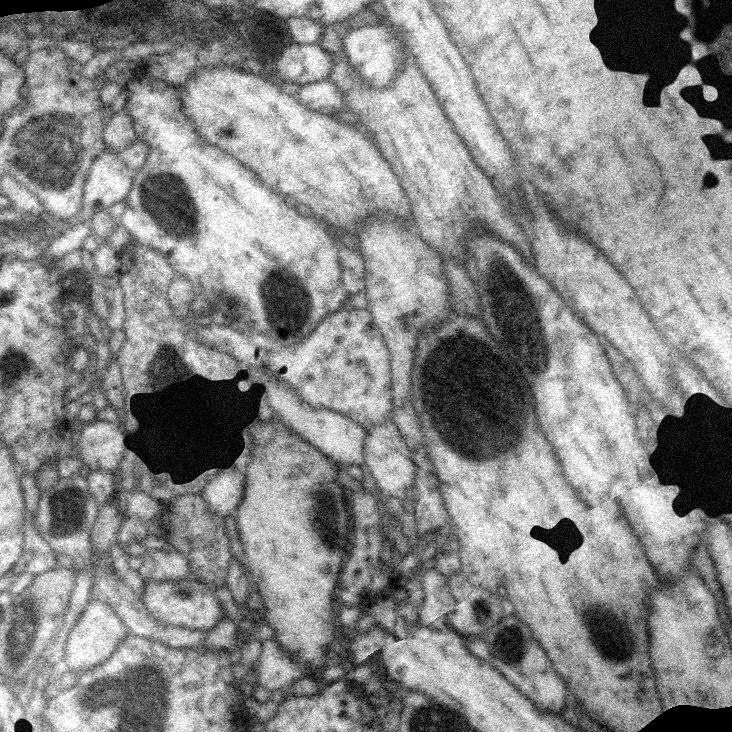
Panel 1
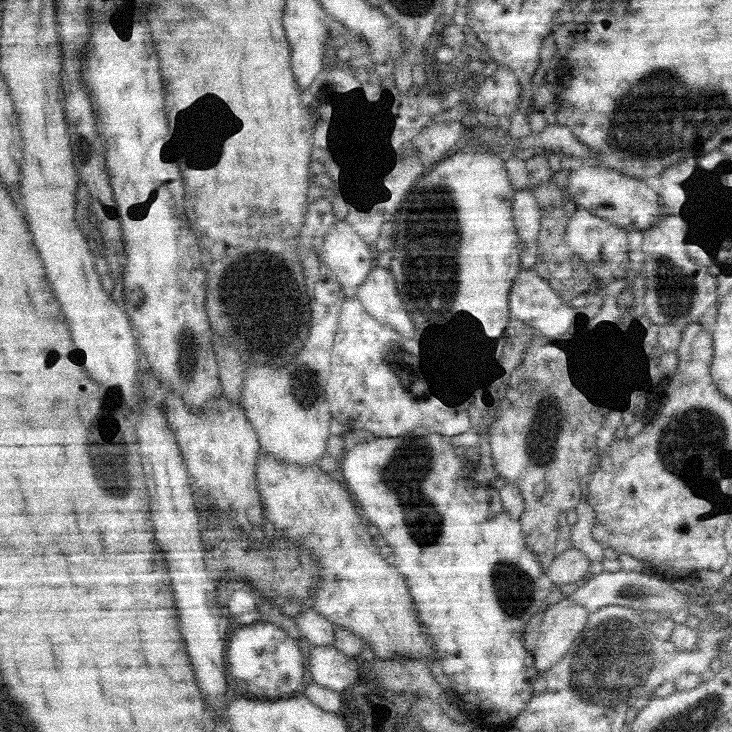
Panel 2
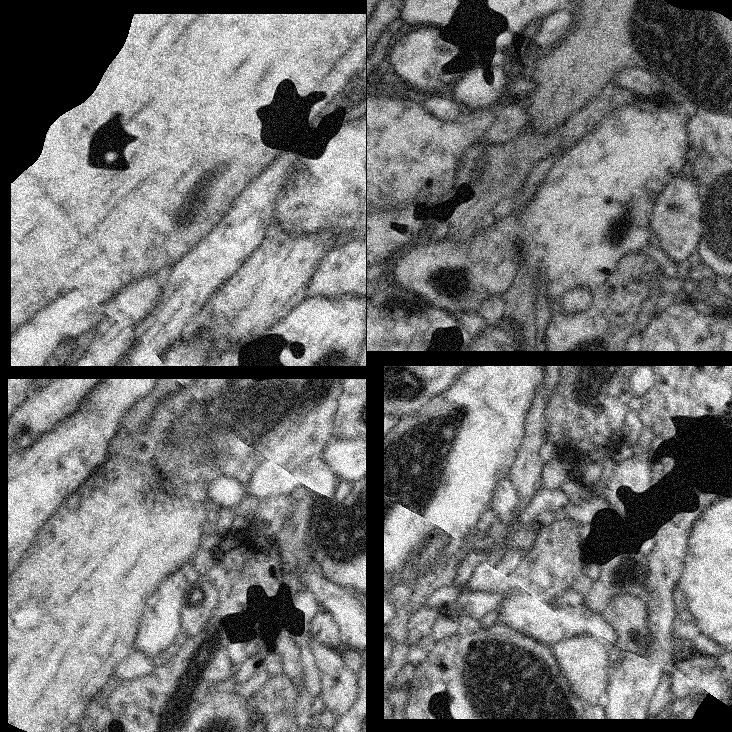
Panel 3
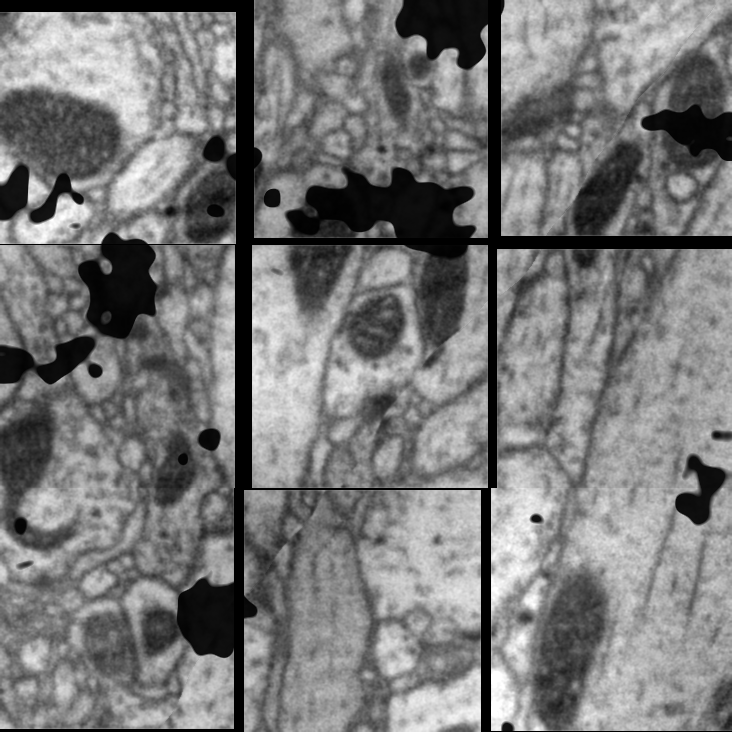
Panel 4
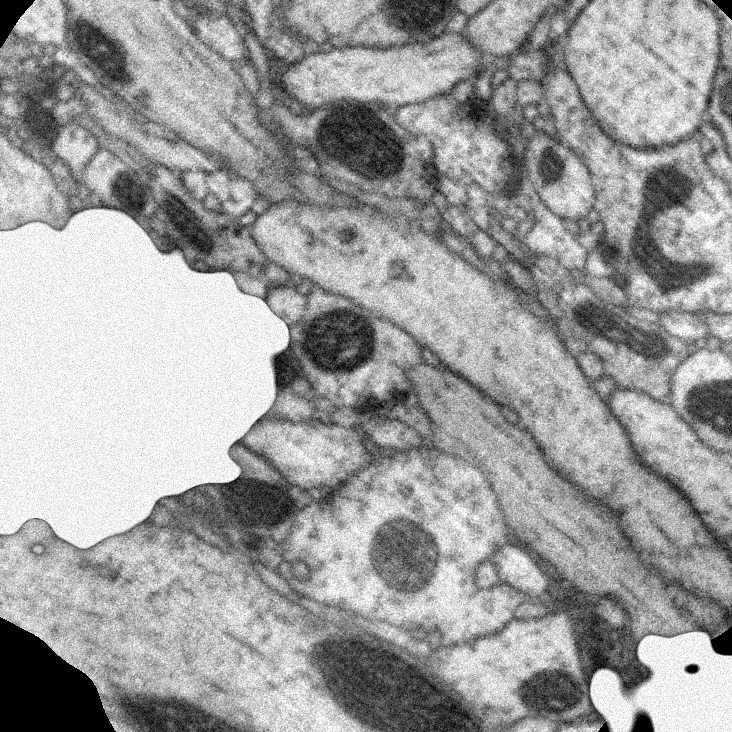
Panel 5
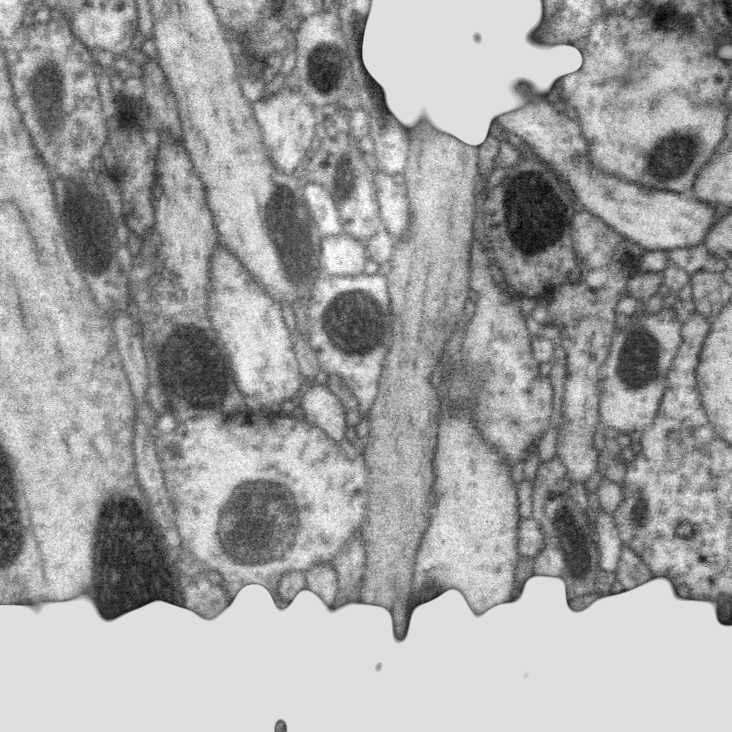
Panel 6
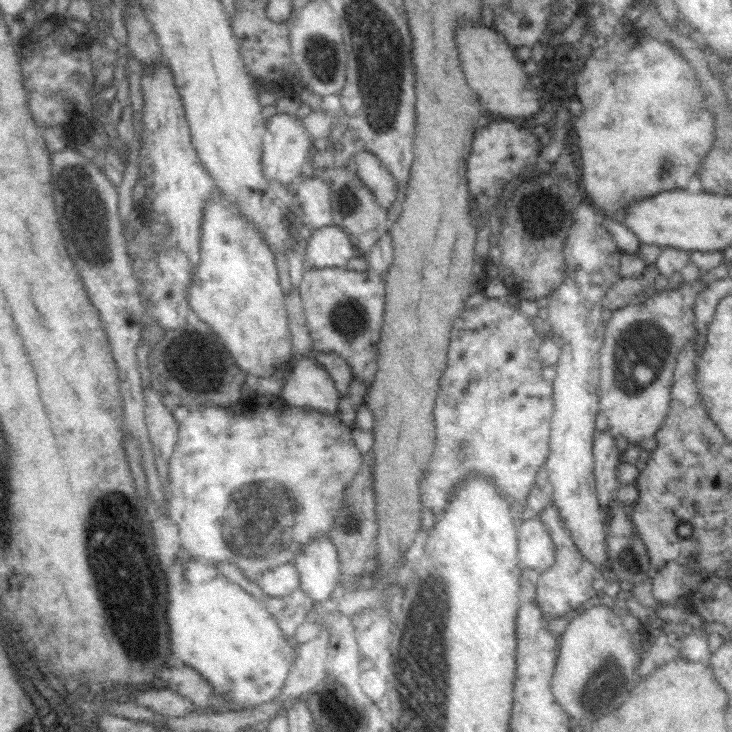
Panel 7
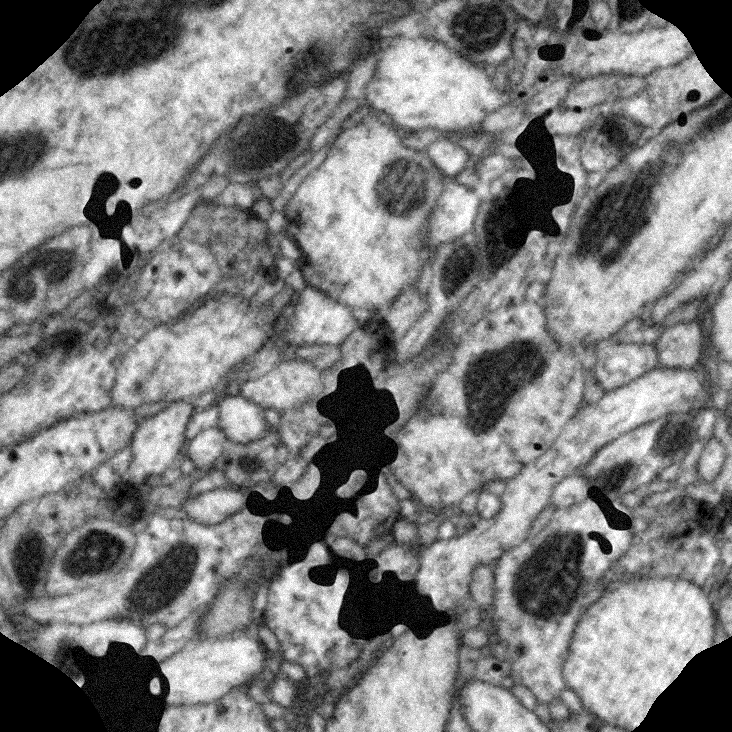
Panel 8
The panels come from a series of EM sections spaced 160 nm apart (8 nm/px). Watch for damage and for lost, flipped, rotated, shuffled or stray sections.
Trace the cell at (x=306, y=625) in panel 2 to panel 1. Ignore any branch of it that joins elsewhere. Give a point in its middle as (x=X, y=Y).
(x=322, y=96)

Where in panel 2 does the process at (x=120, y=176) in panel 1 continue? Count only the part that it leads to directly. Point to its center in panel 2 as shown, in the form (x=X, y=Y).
(x=562, y=624)

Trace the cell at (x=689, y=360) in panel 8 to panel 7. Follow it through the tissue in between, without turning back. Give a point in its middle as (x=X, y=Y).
(x=567, y=586)

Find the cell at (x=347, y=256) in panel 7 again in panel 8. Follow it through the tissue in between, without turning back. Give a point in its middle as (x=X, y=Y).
(x=241, y=421)

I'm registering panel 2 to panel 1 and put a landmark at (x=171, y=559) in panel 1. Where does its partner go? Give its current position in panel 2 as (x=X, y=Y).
(x=591, y=235)

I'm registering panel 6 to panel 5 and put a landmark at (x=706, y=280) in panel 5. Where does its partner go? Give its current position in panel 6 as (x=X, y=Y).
(x=663, y=552)

